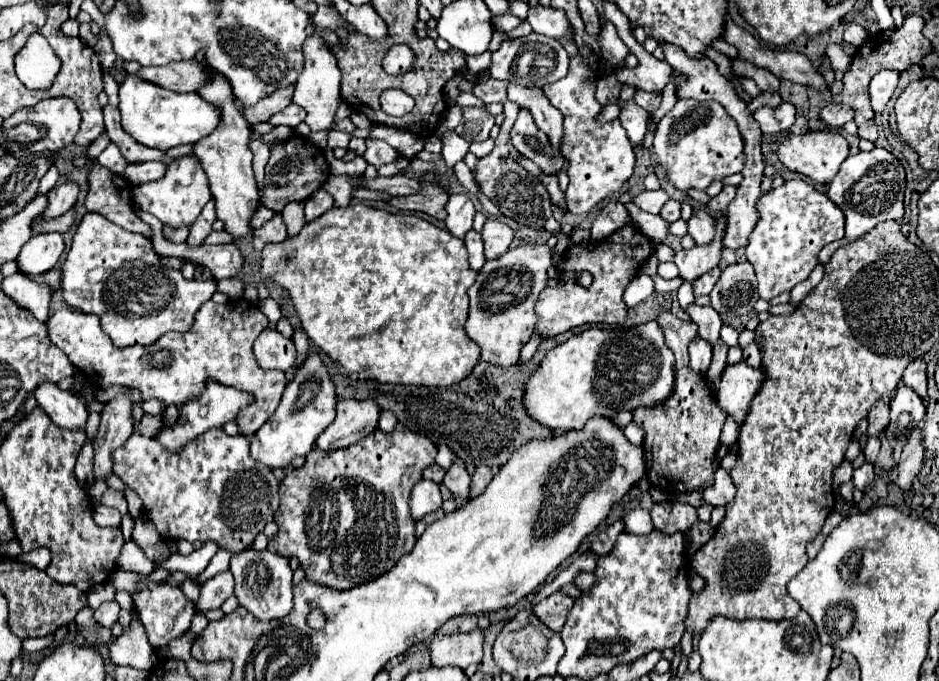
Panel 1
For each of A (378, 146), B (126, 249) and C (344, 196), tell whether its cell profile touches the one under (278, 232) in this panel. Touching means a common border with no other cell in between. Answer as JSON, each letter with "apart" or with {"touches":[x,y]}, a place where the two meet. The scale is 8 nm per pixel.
{"A":"apart","B":"apart","C":"apart"}

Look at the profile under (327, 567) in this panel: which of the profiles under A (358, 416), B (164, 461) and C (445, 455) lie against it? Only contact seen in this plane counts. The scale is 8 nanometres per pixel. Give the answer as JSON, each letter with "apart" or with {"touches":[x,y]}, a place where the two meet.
{"A":{"touches":[346,446]},"B":{"touches":[279,500]},"C":{"touches":[436,455]}}

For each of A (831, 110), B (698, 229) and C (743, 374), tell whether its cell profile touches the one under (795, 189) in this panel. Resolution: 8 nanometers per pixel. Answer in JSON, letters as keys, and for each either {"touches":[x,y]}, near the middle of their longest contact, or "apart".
{"A":"apart","B":"apart","C":"apart"}

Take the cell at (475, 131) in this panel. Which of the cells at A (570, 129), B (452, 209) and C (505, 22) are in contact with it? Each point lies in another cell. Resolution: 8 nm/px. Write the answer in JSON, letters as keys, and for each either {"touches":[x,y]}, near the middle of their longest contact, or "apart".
{"A":"apart","B":"apart","C":"apart"}

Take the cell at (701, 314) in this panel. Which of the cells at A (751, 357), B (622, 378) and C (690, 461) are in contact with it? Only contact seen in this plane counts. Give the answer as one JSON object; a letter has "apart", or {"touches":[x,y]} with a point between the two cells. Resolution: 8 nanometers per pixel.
{"A":"apart","B":"apart","C":{"touches":[693,322]}}

